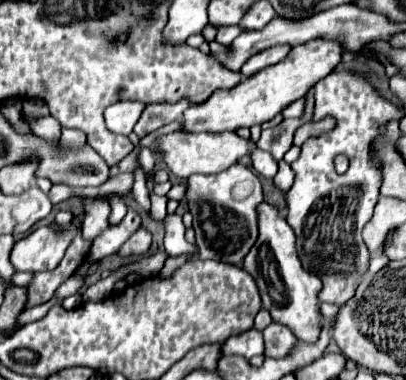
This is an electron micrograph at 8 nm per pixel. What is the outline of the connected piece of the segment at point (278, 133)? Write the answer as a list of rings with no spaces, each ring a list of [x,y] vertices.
[[[310,90],[306,95],[305,111],[300,118],[283,119],[277,127],[273,129],[263,129],[261,139],[257,141],[257,147],[263,151],[269,151],[275,161],[281,161],[283,155],[289,151],[293,145],[293,133],[299,125],[312,121],[314,109],[313,92]]]

